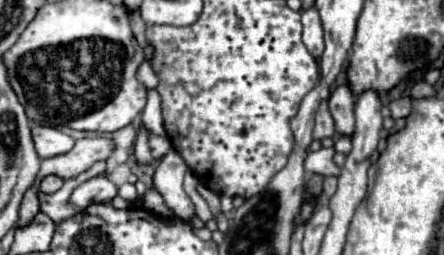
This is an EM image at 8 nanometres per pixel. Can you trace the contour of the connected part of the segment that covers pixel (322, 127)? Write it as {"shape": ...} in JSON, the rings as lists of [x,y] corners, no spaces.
{"shape":[[[322,101],[320,109],[316,111],[316,125],[314,125],[314,139],[316,141],[322,141],[324,137],[334,137],[334,121],[332,121],[332,115],[328,111],[328,103]]]}

